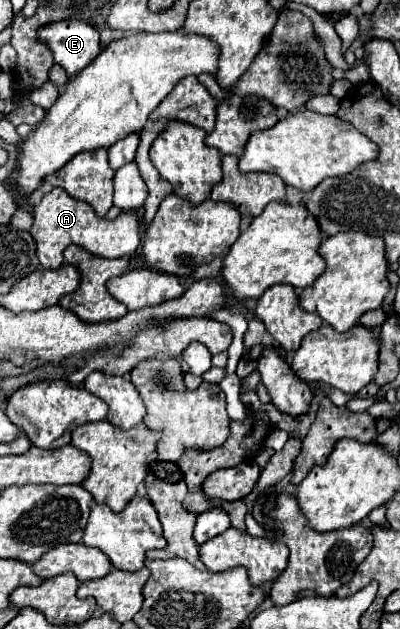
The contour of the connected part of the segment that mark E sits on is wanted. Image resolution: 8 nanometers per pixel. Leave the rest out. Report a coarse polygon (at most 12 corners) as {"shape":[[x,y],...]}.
{"shape":[[78,19],[42,25],[38,41],[70,77],[100,53],[98,31]]}

